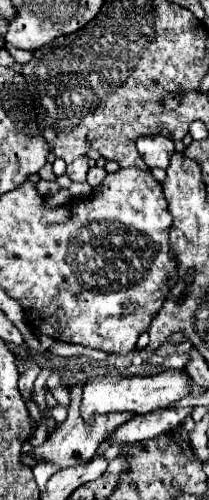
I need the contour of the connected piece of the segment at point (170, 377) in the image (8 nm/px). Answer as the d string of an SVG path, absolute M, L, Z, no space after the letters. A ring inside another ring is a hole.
M168 369L158 375L150 377L92 377L82 387L82 403L80 413L84 421L98 413L118 413L118 411L132 411L136 415L150 413L160 407L168 407L172 401L182 399L188 393L190 377L182 369Z

